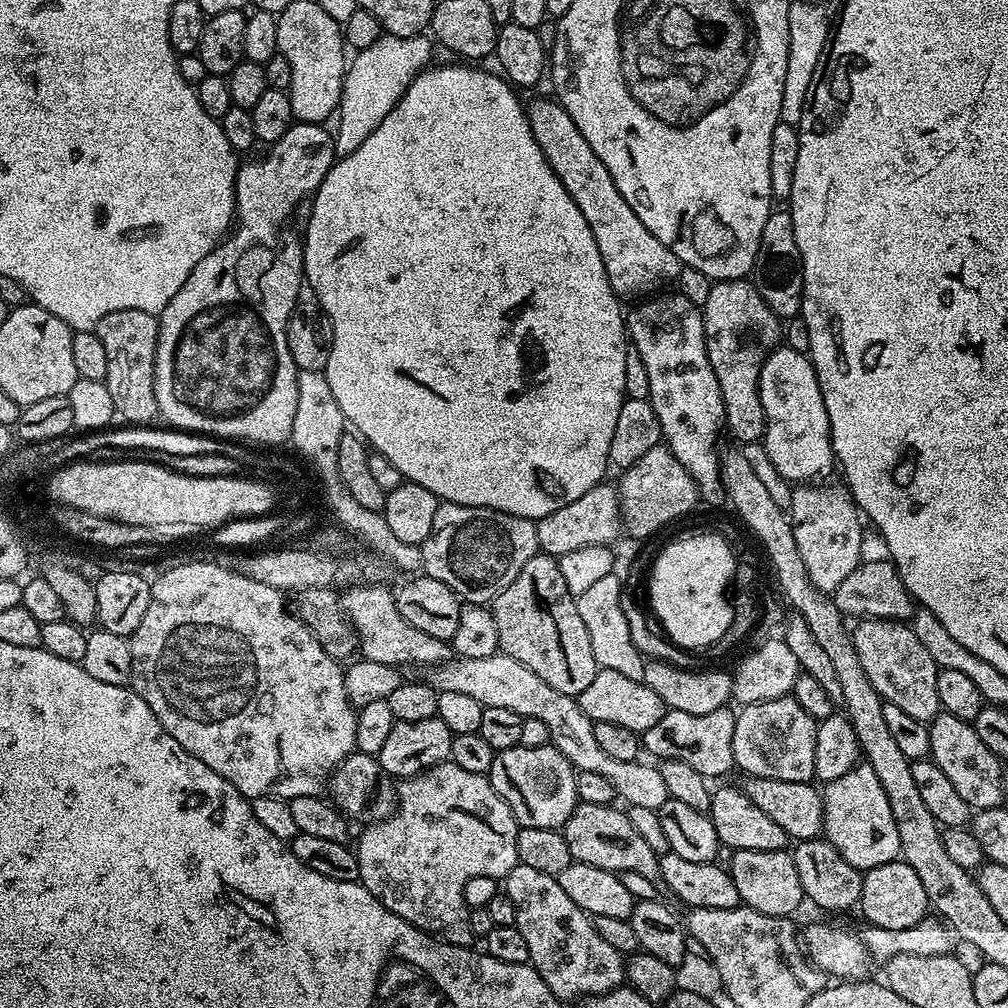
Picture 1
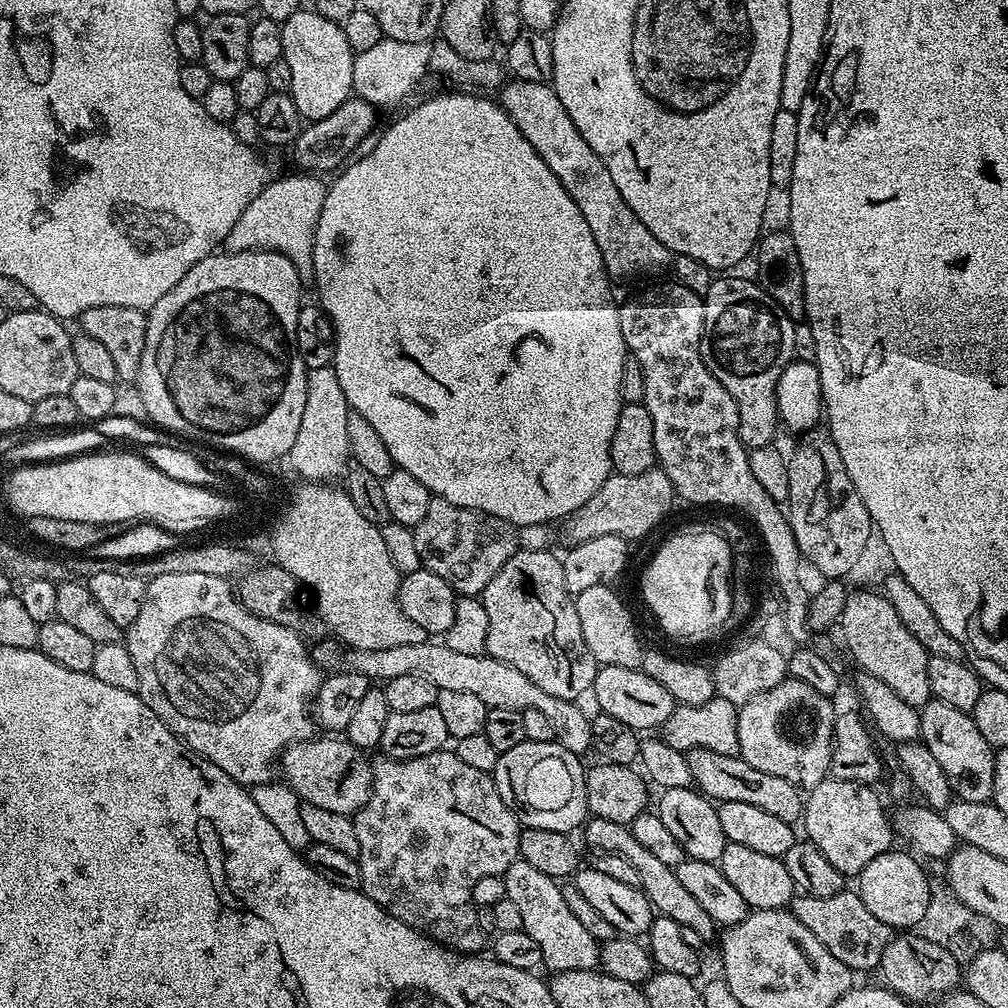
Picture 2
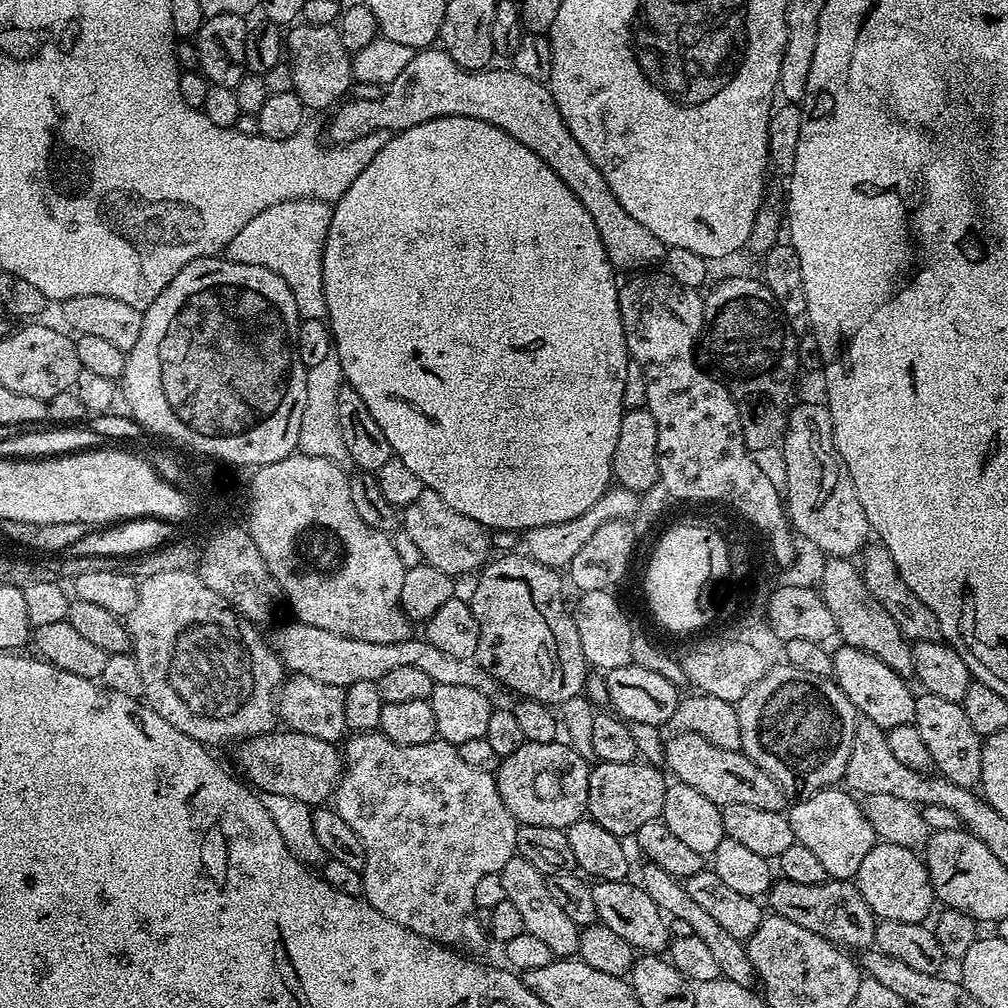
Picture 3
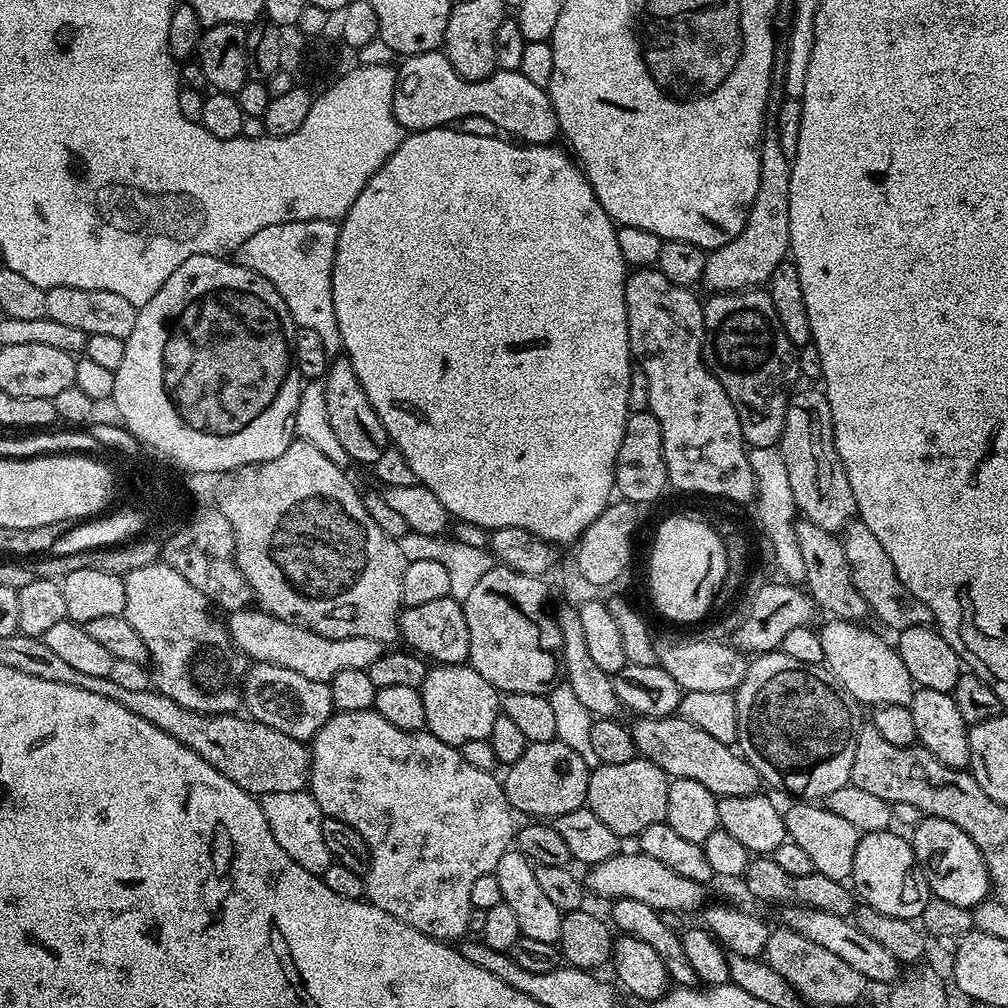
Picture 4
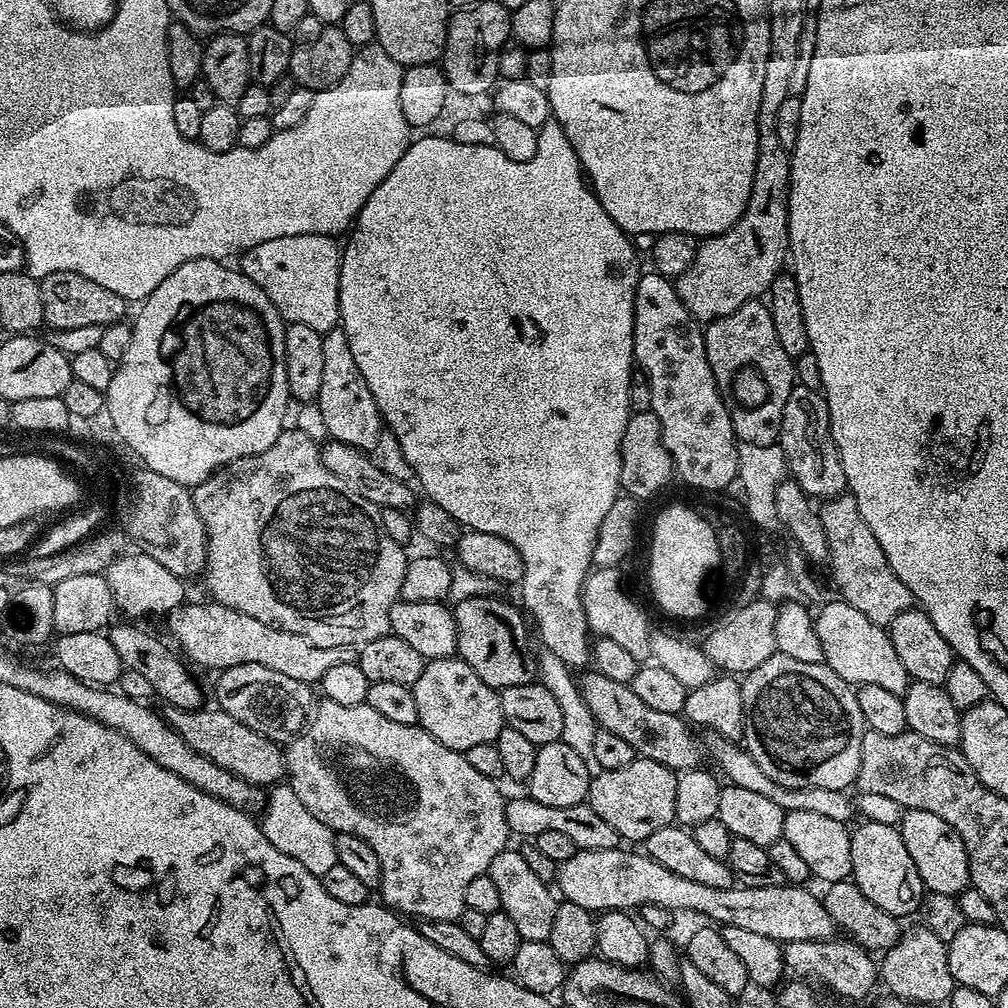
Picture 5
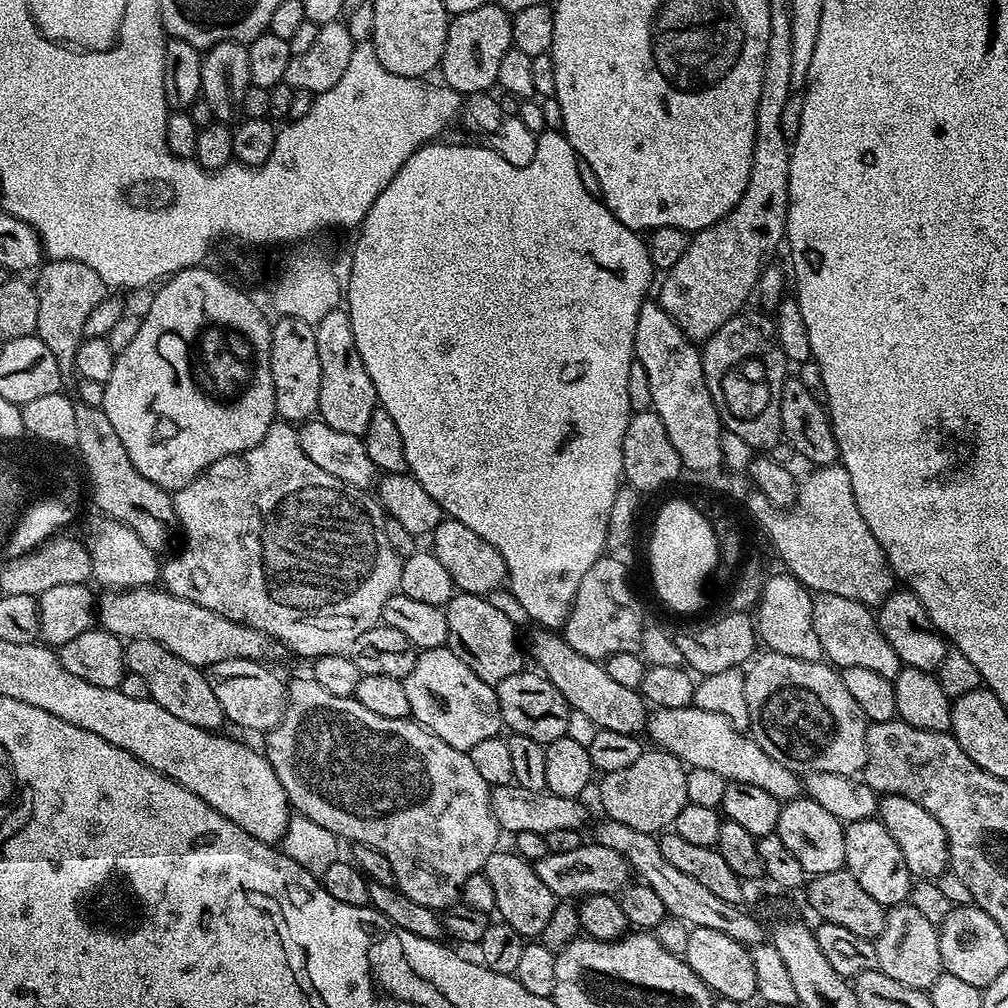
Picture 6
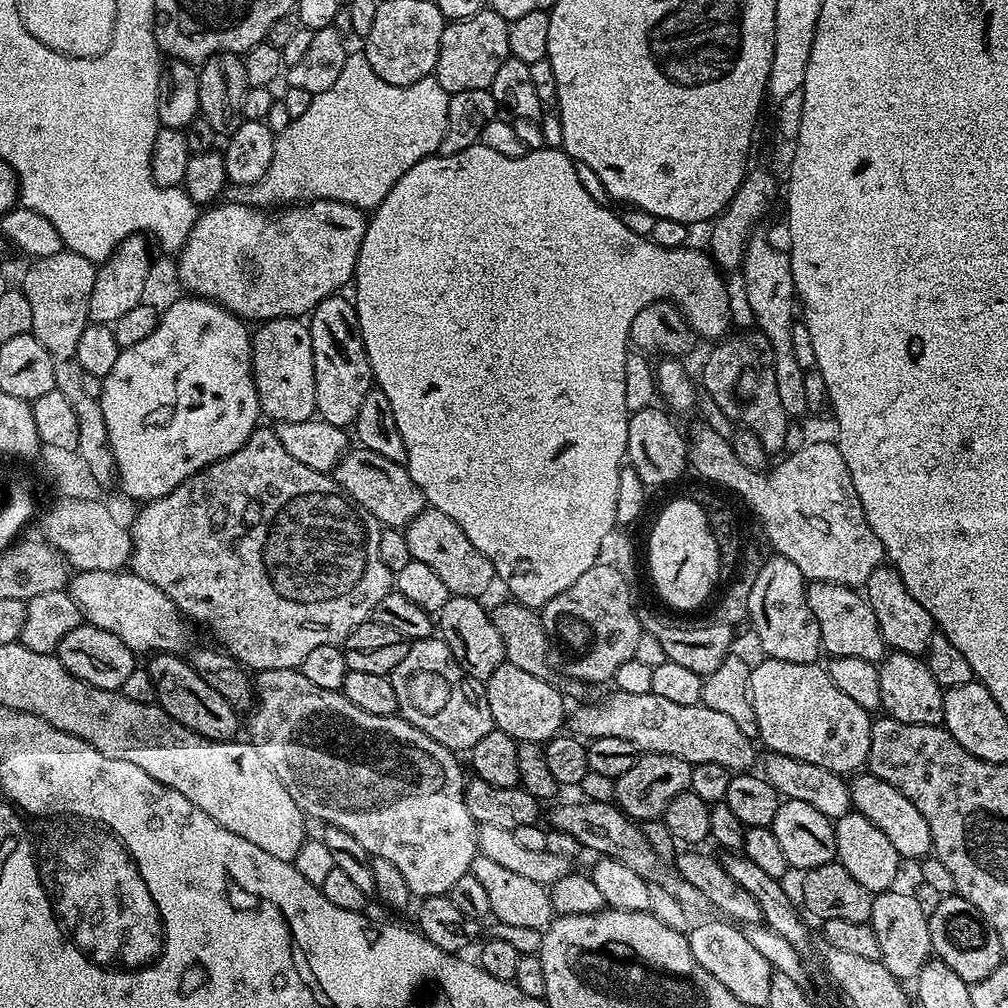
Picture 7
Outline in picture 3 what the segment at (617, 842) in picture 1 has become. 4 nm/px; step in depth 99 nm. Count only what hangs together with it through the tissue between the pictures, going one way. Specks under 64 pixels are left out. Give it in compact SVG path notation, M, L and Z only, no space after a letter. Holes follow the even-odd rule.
M645 863L643 867L644 869L641 870L640 877L638 877L638 883L646 890L646 894L650 894L650 898L654 898L654 902L665 917L685 924L688 927L685 929L691 935L702 938L702 942L706 942L712 957L716 959L721 977L725 981L728 979L736 988L752 988L754 973L752 963L748 960L747 947L741 941L735 940L707 910L702 910L702 906L698 906L698 902L694 902L694 898L690 898L690 894L686 894L683 883L677 877L666 874L666 870L662 870L662 866Z

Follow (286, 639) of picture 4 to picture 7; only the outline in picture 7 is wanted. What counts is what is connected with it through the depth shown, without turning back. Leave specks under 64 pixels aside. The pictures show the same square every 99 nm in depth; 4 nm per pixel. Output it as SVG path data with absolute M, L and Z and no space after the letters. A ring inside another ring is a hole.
M131 570L76 572L66 590L80 607L80 615L87 623L110 630L110 634L114 634L114 638L122 638L122 642L126 642L134 654L180 654L185 651L184 647L189 647L189 621L181 616L174 602L170 602L170 598L166 598L158 586L146 582L146 578L137 576Z

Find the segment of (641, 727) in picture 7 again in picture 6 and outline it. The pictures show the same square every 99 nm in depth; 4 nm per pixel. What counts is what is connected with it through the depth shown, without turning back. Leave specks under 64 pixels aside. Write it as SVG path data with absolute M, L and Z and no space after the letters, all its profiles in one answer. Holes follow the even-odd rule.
M695 706L691 708L658 708L648 717L646 736L653 740L657 749L669 752L683 760L688 768L701 768L702 770L718 770L722 778L733 784L749 784L750 786L762 786L766 794L774 794L774 798L781 802L799 800L802 796L802 780L799 775L782 766L782 762L774 762L762 746L753 740L748 732L740 732L722 714L710 714L710 710L702 710Z

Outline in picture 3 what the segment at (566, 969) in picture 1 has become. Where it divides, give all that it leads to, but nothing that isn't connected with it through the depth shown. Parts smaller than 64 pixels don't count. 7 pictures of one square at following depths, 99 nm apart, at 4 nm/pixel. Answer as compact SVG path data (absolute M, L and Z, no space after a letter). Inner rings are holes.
M512 856L506 866L502 866L499 872L502 878L502 887L506 889L506 900L514 902L514 907L524 923L524 931L534 934L534 938L539 938L545 946L550 946L553 957L572 958L577 955L576 947L580 941L580 928L574 922L570 922L570 917L550 898L550 890L546 890L545 876L526 858Z

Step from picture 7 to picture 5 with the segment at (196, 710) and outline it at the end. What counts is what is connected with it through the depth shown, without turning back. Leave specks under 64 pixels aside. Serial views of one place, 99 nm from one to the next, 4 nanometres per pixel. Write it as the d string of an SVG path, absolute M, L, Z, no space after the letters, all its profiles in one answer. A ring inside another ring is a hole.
M113 623L106 632L110 642L114 642L114 650L118 650L118 658L123 662L124 667L139 670L150 681L153 693L165 700L163 702L165 705L186 710L201 707L205 703L204 692L200 689L199 682L192 677L193 669L175 651L172 653L154 633L139 628L136 625L139 623L124 623L128 624Z

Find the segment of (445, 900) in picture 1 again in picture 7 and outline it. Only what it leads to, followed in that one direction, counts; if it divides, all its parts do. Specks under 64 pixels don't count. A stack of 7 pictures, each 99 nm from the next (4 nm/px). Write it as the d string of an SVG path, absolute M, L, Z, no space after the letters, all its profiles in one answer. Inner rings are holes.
M287 668L286 670L266 670L265 672L256 672L254 676L254 705L256 709L252 712L252 717L246 720L246 732L248 728L247 739L262 754L262 759L266 761L266 766L278 774L282 786L290 790L290 798L298 802L298 806L304 811L305 817L321 820L321 825L327 826L333 824L346 834L354 834L362 846L366 846L368 855L371 857L386 858L386 862L394 862L395 868L401 872L402 878L406 878L406 886L410 886L413 897L423 898L425 896L447 896L449 890L466 874L472 870L474 858L478 855L476 847L476 833L478 825L476 820L466 810L464 801L464 785L466 775L464 768L460 765L460 760L453 749L442 746L442 742L434 742L430 734L418 730L418 726L405 720L403 716L379 716L378 714L366 714L366 710L358 710L354 702L345 698L343 691L335 692L334 690L322 690L314 686L314 682L308 681L299 670Z

